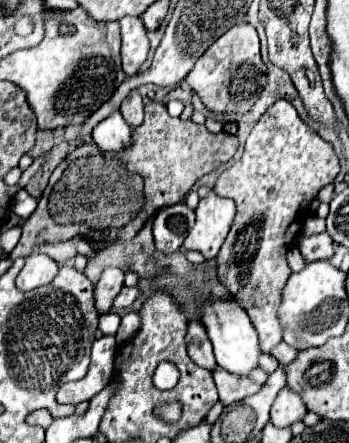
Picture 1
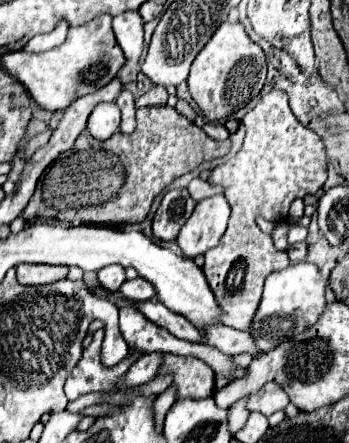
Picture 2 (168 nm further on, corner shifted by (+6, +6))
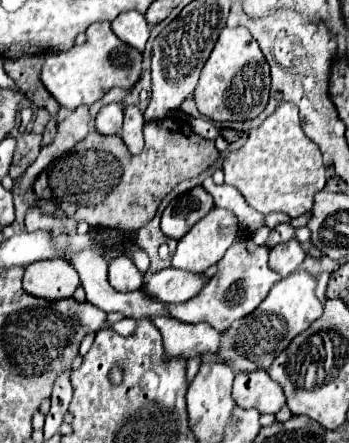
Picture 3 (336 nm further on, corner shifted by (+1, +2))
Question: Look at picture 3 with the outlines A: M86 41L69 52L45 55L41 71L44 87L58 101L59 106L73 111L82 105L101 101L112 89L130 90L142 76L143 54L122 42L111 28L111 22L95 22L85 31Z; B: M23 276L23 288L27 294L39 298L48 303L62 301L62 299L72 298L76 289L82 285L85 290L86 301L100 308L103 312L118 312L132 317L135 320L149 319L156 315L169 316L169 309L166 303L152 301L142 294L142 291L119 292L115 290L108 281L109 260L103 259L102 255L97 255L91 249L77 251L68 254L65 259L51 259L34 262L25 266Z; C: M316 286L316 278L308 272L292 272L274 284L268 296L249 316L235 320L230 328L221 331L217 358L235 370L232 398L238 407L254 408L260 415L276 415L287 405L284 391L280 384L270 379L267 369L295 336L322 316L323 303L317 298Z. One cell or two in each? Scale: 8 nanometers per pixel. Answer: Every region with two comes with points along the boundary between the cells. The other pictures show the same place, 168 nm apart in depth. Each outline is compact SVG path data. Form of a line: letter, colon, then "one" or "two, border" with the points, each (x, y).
A: one
B: two, border (67, 258), (66, 260), (77, 272), (81, 284)
C: two, border (266, 370), (255, 369), (249, 372), (240, 371), (235, 373)

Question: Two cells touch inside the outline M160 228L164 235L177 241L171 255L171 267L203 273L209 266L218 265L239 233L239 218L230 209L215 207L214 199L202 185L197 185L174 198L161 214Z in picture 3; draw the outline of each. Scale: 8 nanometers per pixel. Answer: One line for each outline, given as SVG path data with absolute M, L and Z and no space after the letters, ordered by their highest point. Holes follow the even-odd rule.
M197 185L174 198L161 214L160 228L164 235L180 240L194 224L207 216L215 207L214 199L202 185Z
M214 207L202 220L192 226L188 233L177 240L175 252L171 255L171 267L203 273L209 266L218 265L228 248L236 241L239 233L239 218L230 209Z

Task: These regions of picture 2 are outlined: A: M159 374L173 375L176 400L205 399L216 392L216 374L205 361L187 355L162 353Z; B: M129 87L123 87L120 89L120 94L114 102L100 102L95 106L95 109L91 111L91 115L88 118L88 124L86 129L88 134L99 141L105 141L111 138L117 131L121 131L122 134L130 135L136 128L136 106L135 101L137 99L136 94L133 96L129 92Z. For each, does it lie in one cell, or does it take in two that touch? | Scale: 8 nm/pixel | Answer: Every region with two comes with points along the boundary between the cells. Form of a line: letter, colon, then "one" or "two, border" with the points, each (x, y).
A: one
B: two, border (113, 103), (118, 107), (120, 130)

